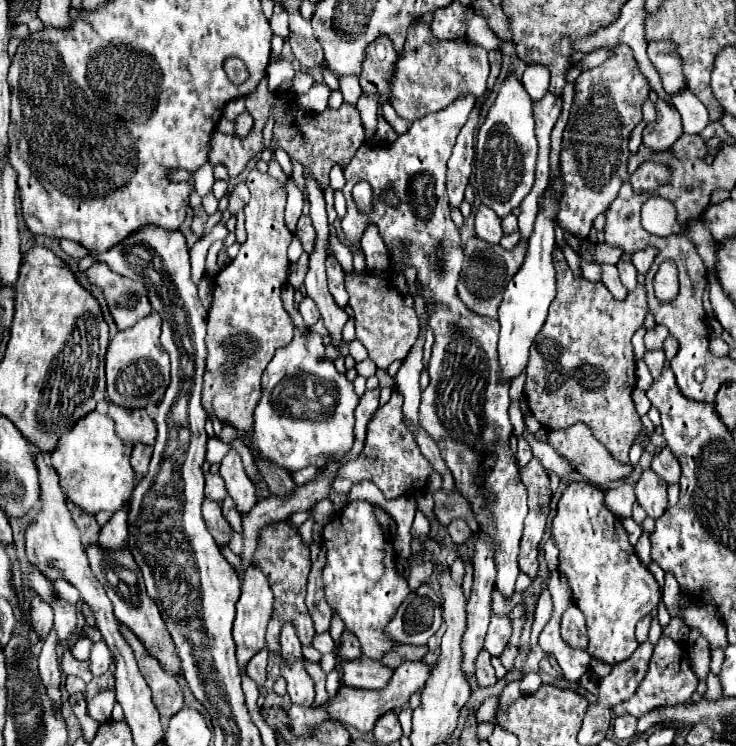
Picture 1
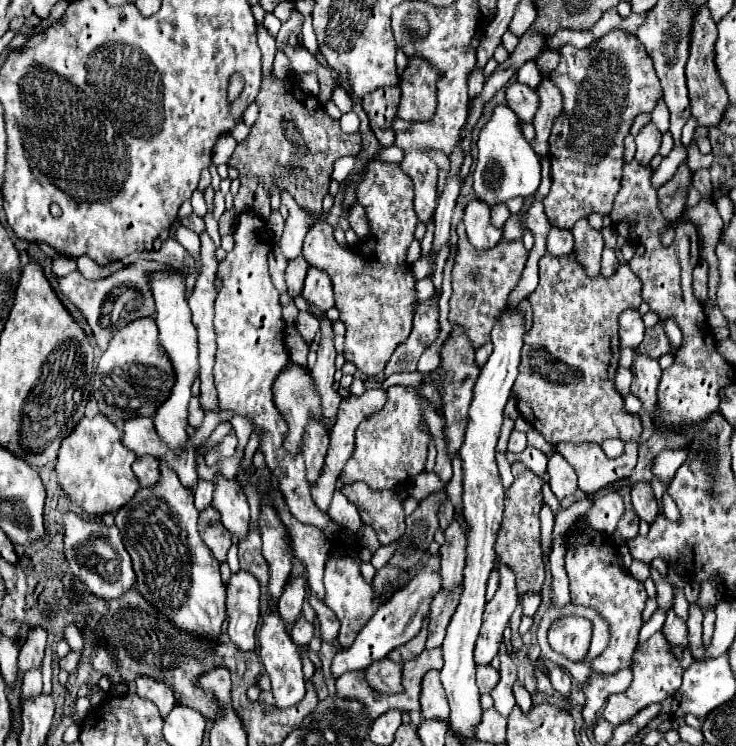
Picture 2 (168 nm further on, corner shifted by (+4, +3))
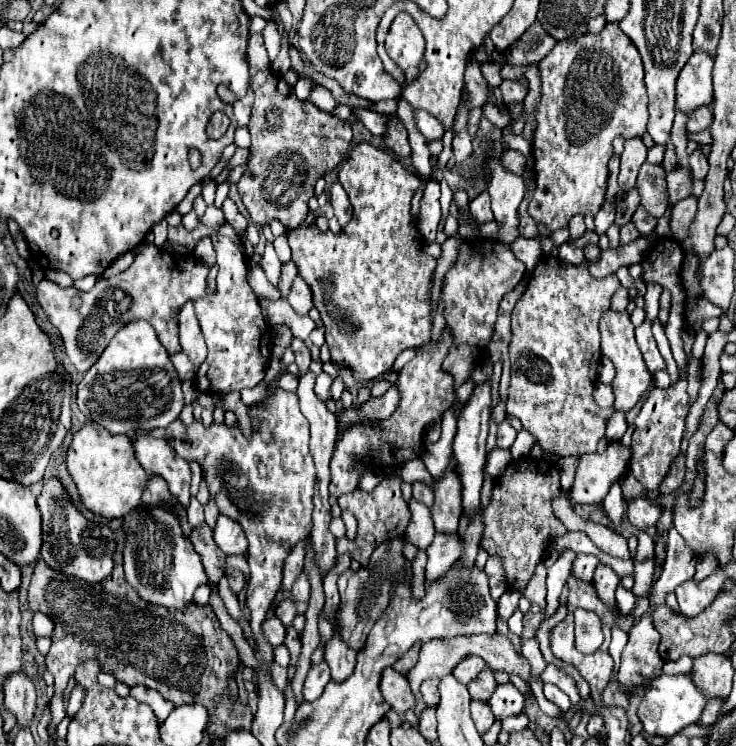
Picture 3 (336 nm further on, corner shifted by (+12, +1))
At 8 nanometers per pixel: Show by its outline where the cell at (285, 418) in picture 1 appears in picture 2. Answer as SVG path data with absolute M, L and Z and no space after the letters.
M288 364L288 368L278 374L272 392L276 408L280 408L290 428L284 448L298 454L308 416L314 414L320 420L320 400L316 392L312 392L312 380L308 380L308 372L304 372L300 366Z

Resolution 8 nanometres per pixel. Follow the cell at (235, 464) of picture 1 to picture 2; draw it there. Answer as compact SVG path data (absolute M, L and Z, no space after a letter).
M216 476L214 484L216 492L212 508L218 510L222 524L234 538L246 538L250 530L250 510L244 492L236 488L234 480L226 480L224 476Z

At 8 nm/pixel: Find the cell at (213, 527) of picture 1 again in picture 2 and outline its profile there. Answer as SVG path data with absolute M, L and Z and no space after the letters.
M206 508L204 512L200 512L198 532L200 532L204 544L212 550L214 558L218 562L226 562L228 548L232 546L232 536L228 536L228 530L222 526L220 516L216 516L214 508Z

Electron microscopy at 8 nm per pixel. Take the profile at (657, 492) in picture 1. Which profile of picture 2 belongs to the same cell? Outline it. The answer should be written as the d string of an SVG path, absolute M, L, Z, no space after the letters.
M638 482L632 486L632 504L634 504L634 510L640 516L640 520L646 520L650 524L656 520L658 502L656 502L656 496L648 482Z

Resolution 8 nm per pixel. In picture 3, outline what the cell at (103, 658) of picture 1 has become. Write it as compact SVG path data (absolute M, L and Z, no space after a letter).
M34 614L32 628L34 628L34 634L36 636L52 638L52 634L54 634L54 622L48 616L44 616L44 614Z

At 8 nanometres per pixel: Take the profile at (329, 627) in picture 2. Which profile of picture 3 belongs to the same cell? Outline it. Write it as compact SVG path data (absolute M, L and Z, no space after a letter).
M300 574L300 578L294 582L290 594L292 594L292 600L308 604L308 600L310 600L310 582L308 582L306 574Z

